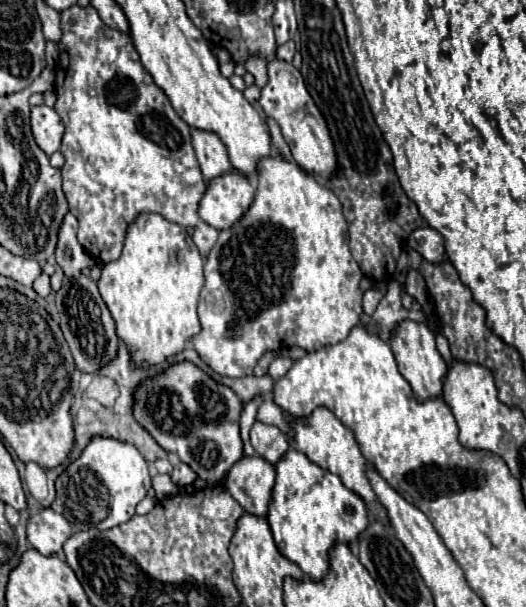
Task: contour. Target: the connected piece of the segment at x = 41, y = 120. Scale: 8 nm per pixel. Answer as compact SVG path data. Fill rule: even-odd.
M47 105L31 107L31 129L37 145L47 153L55 153L61 147L63 137L63 121L55 109Z

